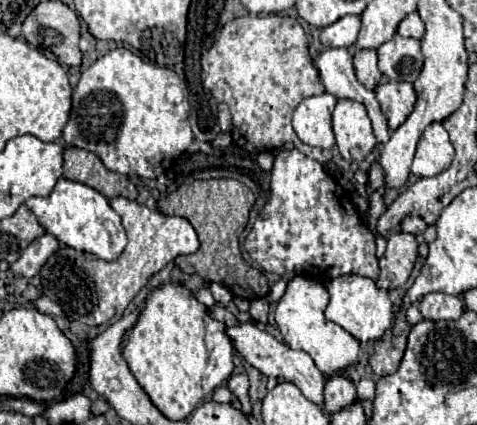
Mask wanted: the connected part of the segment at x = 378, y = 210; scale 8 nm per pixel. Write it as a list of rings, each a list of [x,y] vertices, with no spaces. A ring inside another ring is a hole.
[[[372,192],[372,194],[370,194],[370,216],[368,216],[368,226],[370,226],[372,230],[374,230],[374,226],[376,226],[378,216],[380,216],[384,210],[386,210],[386,204],[384,204],[382,196],[380,196],[378,192]]]

